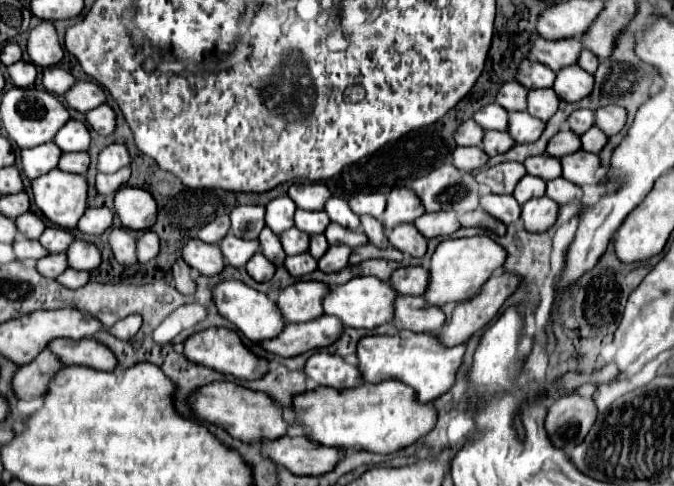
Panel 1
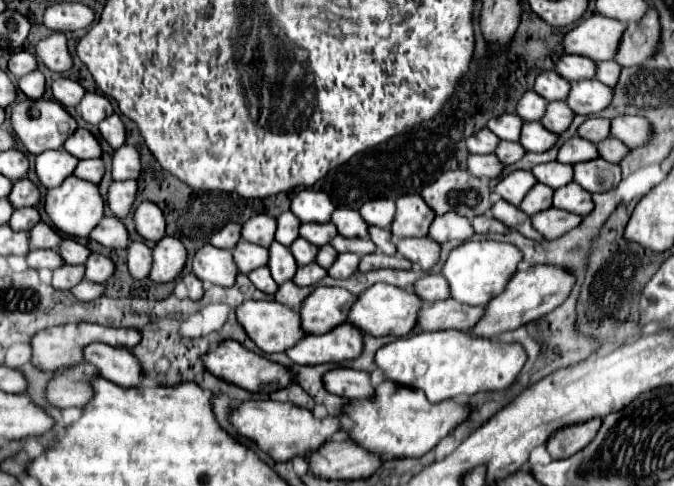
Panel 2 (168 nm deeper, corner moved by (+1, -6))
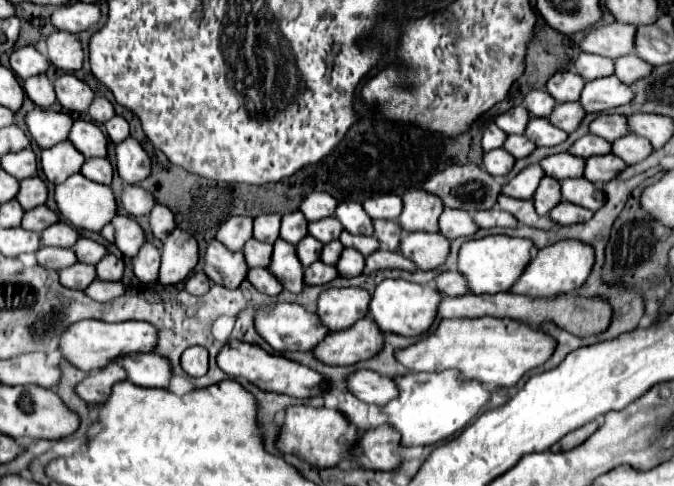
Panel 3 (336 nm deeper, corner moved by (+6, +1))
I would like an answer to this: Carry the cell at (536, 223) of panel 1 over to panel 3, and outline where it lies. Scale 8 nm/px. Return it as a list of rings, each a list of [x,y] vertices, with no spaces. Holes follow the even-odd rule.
[[[561,202],[549,212],[549,216],[553,220],[557,220],[557,224],[579,224],[579,222],[591,220],[593,212],[587,208],[581,208],[577,204],[571,204],[571,202]]]

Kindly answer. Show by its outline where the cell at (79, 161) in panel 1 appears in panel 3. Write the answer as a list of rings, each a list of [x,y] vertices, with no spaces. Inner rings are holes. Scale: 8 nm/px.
[[[89,158],[83,168],[81,168],[81,174],[93,182],[99,182],[99,184],[111,184],[113,180],[113,166],[107,158]]]

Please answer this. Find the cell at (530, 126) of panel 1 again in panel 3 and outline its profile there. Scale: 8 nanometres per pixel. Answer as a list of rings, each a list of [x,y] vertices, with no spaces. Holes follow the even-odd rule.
[[[531,118],[525,136],[537,146],[557,146],[567,140],[567,132],[555,128],[547,118]]]

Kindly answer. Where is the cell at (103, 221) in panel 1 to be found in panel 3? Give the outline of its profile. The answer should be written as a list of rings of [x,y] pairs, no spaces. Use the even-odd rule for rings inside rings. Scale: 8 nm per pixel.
[[[117,214],[101,230],[101,236],[107,242],[115,244],[129,258],[137,256],[137,248],[141,248],[141,244],[145,242],[145,234],[143,234],[141,226],[131,216],[125,216],[125,214]]]

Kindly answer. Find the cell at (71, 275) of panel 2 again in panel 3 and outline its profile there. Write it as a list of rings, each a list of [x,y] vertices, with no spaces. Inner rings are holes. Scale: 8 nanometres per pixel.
[[[73,264],[69,268],[63,268],[59,270],[59,276],[61,276],[61,284],[67,286],[67,288],[75,288],[75,290],[85,290],[95,278],[95,266],[89,266],[89,264]]]

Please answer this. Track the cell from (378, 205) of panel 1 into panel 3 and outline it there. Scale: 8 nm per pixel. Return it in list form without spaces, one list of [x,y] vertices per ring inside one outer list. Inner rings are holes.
[[[377,194],[369,200],[365,200],[363,208],[373,220],[377,220],[377,218],[397,220],[403,204],[401,204],[401,198],[396,194]]]

